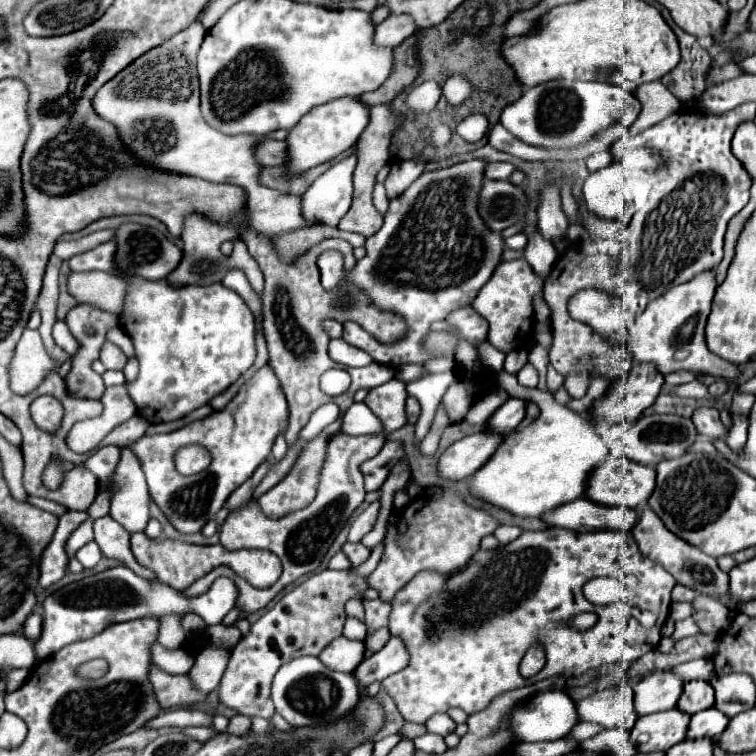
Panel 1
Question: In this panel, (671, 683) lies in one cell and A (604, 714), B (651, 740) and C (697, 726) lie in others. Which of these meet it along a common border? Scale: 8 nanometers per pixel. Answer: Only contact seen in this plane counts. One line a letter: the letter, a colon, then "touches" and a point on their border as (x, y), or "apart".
A: touches (633, 702)
B: touches (657, 711)
C: apart

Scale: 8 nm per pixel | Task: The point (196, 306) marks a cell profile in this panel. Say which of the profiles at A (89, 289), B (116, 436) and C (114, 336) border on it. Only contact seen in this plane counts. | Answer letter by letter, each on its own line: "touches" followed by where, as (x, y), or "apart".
A: touches (108, 274)
B: touches (143, 417)
C: touches (130, 339)

